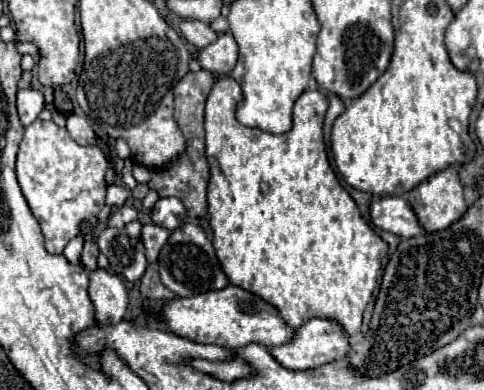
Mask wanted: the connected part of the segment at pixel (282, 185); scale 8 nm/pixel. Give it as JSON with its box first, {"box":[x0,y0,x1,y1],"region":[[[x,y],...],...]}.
{"box":[205,77,389,335],"region":[[[225,77],[219,79],[207,99],[207,109],[205,109],[205,133],[207,133],[207,161],[209,161],[209,169],[211,169],[211,181],[209,181],[209,215],[211,215],[211,229],[213,229],[213,245],[217,251],[217,259],[229,279],[231,285],[243,287],[259,297],[263,297],[267,303],[275,305],[279,309],[279,313],[283,315],[283,319],[291,325],[291,327],[301,327],[305,325],[309,319],[313,317],[329,317],[329,319],[337,319],[339,323],[343,323],[343,329],[349,335],[359,333],[361,329],[361,321],[363,321],[363,311],[367,307],[367,303],[373,297],[373,291],[377,287],[379,275],[381,275],[381,261],[389,251],[389,245],[375,233],[375,229],[363,219],[363,215],[359,213],[357,203],[351,199],[351,195],[341,187],[335,171],[331,169],[329,157],[327,157],[327,149],[325,149],[325,141],[323,141],[323,119],[325,119],[325,111],[329,107],[327,97],[321,93],[321,89],[305,89],[299,99],[295,101],[293,107],[293,127],[291,131],[283,133],[283,135],[273,135],[273,133],[265,133],[265,131],[255,131],[251,127],[245,127],[237,121],[235,111],[239,101],[243,99],[243,91],[239,87],[239,83],[233,77]]]}

